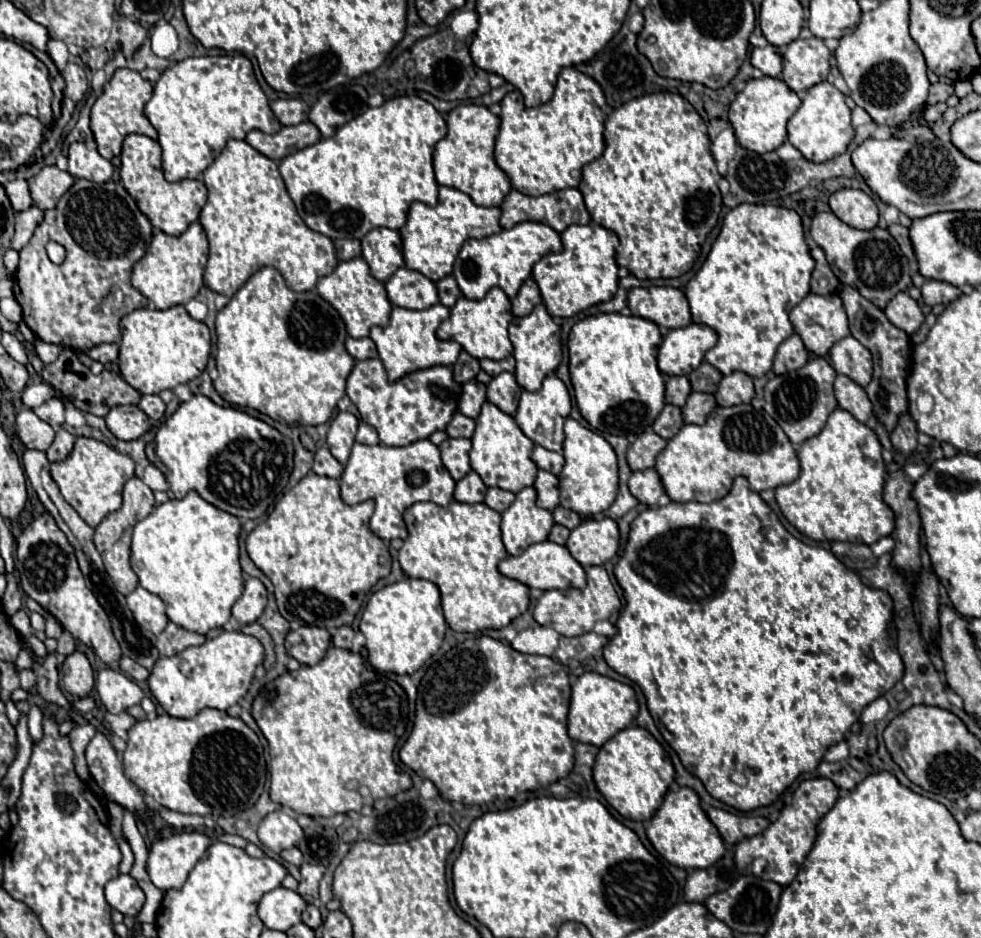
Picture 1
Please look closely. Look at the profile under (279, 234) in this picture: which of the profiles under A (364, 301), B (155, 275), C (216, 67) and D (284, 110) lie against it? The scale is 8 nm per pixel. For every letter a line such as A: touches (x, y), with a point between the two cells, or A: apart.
A: touches (326, 275)
B: touches (208, 250)
C: touches (219, 154)
D: apart

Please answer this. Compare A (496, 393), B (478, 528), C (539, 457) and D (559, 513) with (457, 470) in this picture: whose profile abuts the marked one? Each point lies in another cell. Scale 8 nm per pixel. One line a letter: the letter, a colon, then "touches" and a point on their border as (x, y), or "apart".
A: apart
B: apart
C: apart
D: apart

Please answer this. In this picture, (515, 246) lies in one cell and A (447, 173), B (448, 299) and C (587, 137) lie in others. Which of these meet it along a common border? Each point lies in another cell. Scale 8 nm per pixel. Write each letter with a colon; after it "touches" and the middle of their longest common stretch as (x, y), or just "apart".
A: apart
B: touches (457, 283)
C: apart

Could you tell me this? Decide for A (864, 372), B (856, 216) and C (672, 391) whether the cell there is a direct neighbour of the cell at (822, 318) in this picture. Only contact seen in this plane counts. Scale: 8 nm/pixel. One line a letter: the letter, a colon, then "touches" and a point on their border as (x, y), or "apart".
A: touches (834, 343)
B: apart
C: apart

